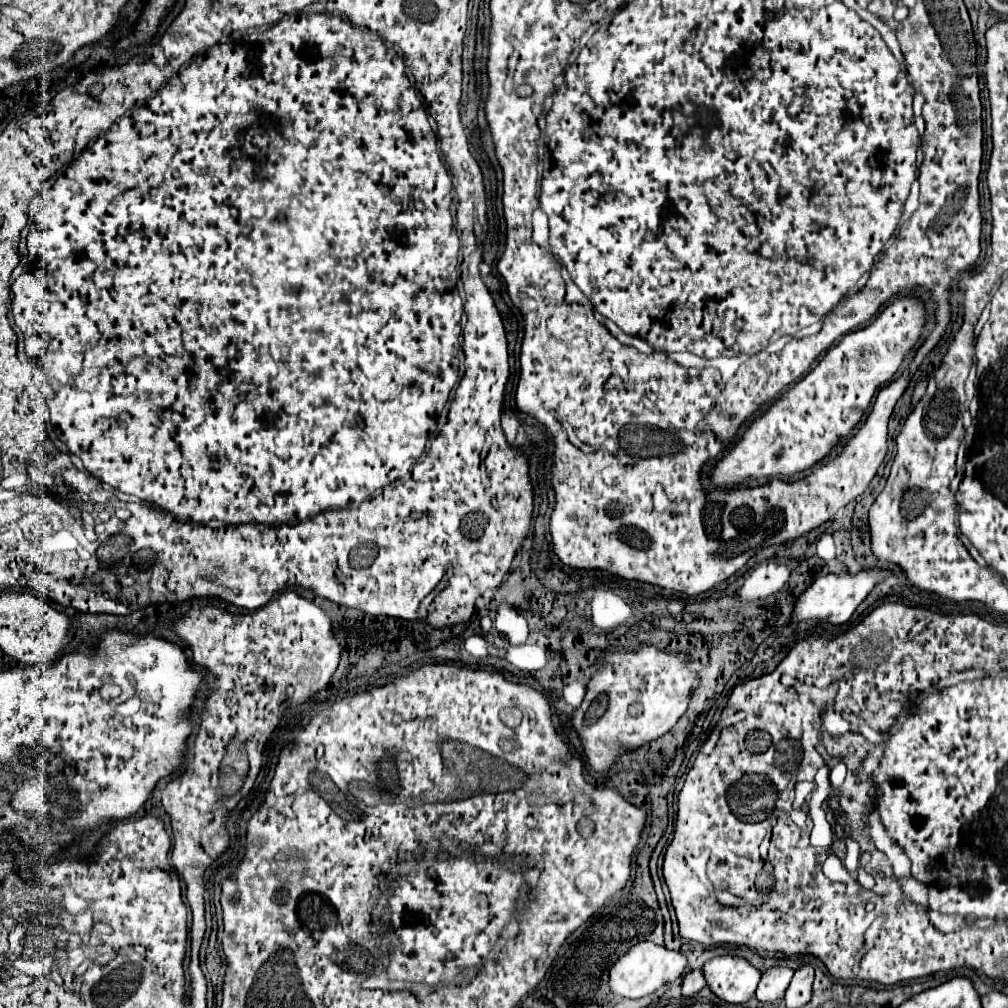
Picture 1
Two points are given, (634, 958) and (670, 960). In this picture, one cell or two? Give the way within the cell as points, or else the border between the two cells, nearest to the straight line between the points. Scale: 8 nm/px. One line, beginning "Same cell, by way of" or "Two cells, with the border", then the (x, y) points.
Same cell, by way of (651, 959)

